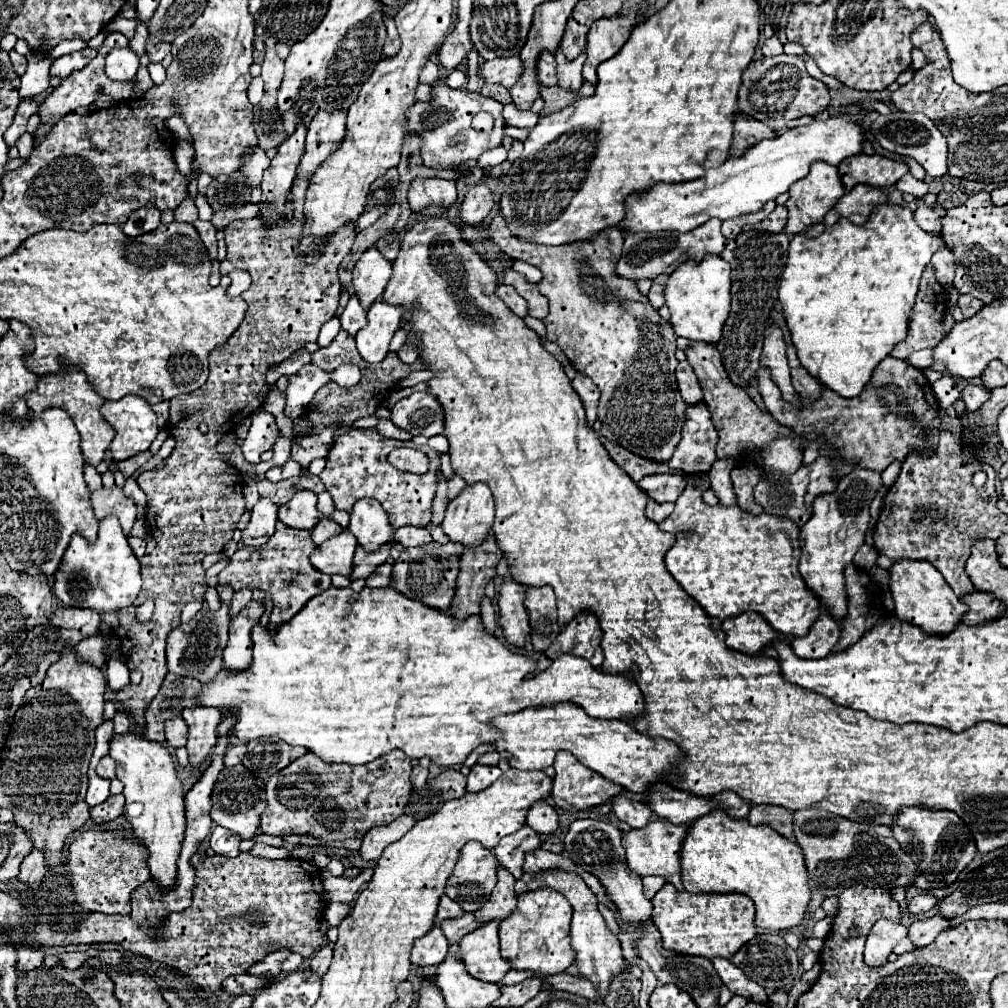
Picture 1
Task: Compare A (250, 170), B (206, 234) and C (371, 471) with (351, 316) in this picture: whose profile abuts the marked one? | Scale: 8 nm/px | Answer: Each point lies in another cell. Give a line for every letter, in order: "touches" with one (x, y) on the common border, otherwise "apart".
A: apart
B: apart
C: apart

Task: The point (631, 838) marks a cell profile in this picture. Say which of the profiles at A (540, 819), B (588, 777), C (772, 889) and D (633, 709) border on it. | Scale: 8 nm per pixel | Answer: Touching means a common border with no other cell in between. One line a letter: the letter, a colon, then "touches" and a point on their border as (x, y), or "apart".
A: apart
B: apart
C: touches (680, 856)
D: apart

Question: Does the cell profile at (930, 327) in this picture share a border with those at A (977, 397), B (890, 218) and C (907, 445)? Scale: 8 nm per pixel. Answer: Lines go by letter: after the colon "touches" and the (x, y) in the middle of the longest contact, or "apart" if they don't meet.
A: apart
B: touches (913, 311)
C: touches (897, 358)

